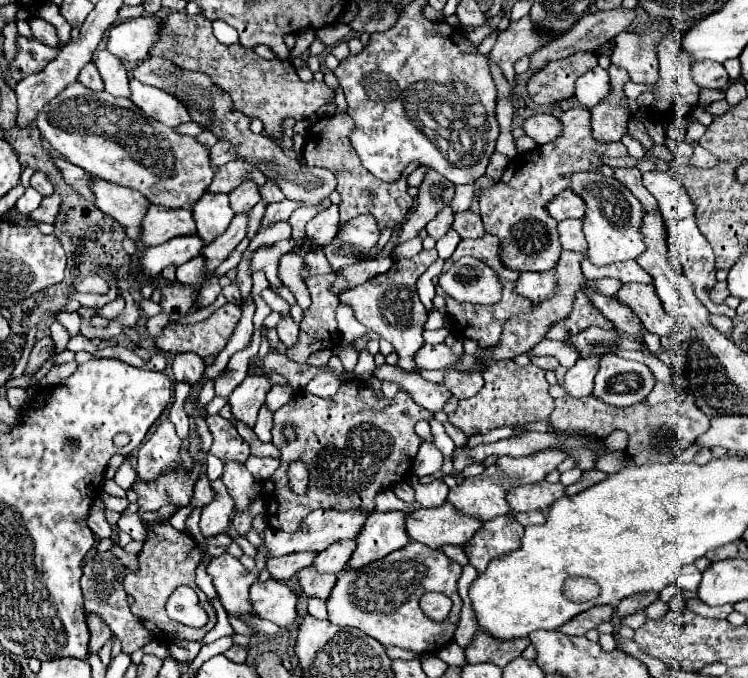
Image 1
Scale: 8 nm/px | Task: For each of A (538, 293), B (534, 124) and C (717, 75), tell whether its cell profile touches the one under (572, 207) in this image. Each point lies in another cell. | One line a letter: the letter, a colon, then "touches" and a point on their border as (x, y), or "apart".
A: apart
B: apart
C: apart

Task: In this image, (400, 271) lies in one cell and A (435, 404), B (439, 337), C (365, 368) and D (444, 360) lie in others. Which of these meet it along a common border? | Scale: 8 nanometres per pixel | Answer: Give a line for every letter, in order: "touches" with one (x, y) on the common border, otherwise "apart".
A: touches (404, 371)
B: touches (422, 336)
C: apart
D: touches (415, 356)

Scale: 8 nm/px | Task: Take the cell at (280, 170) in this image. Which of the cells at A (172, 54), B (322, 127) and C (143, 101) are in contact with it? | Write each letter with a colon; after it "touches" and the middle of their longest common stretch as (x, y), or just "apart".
A: touches (209, 77)
B: touches (327, 169)
C: touches (167, 93)

